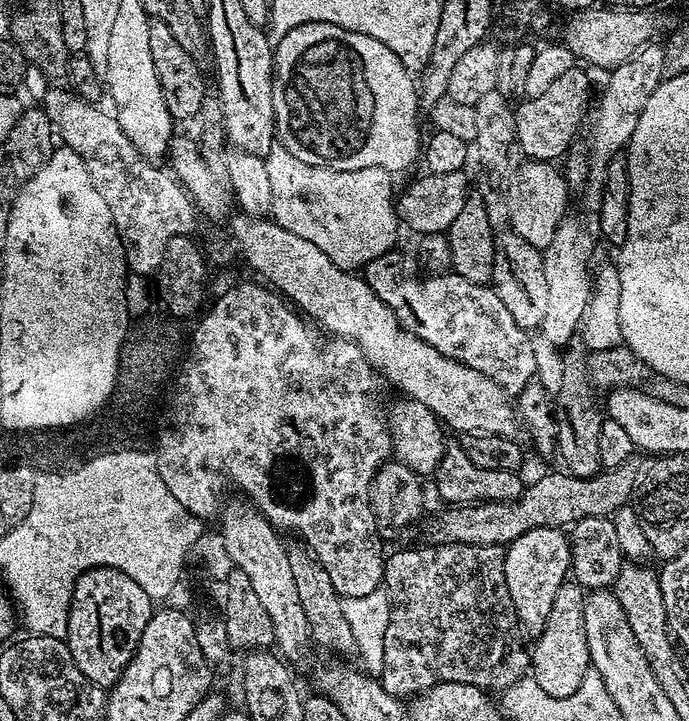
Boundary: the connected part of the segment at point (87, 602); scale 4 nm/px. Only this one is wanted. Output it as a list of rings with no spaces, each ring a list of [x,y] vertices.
[[[92,568],[83,572],[74,586],[66,637],[74,666],[86,674],[91,684],[111,689],[134,658],[142,630],[146,630],[146,622],[150,622],[153,611],[154,602],[146,590],[125,572],[113,568]]]

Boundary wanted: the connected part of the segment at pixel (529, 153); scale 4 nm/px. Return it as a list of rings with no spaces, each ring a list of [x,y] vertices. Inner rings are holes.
[[[573,66],[566,70],[566,74],[561,74],[539,98],[524,98],[521,104],[515,105],[517,142],[529,161],[556,162],[560,155],[561,159],[573,147],[572,142],[584,124],[584,115],[592,100],[592,80],[583,70],[583,67]]]

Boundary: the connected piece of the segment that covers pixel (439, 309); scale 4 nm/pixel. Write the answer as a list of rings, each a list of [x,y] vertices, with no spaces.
[[[400,251],[387,252],[364,265],[362,275],[370,290],[390,306],[400,325],[412,335],[486,374],[509,397],[519,397],[528,383],[536,379],[536,346],[529,329],[514,322],[495,288],[470,282],[451,270],[425,274],[415,255],[407,256]]]

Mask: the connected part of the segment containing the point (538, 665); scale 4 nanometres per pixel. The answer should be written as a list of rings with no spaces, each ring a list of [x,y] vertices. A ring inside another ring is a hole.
[[[565,579],[564,584],[558,586],[558,595],[550,605],[550,618],[546,618],[542,634],[535,637],[533,644],[536,645],[531,645],[530,679],[533,684],[542,686],[550,698],[570,698],[570,694],[582,686],[582,678],[586,678],[590,671],[584,629],[585,595],[585,589],[575,580]]]

